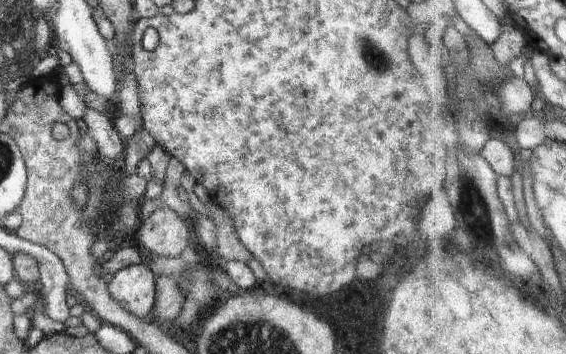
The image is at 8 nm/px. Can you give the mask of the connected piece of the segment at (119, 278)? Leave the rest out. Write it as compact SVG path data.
M143 264L117 271L108 291L111 298L137 318L149 319L156 299L155 275Z

